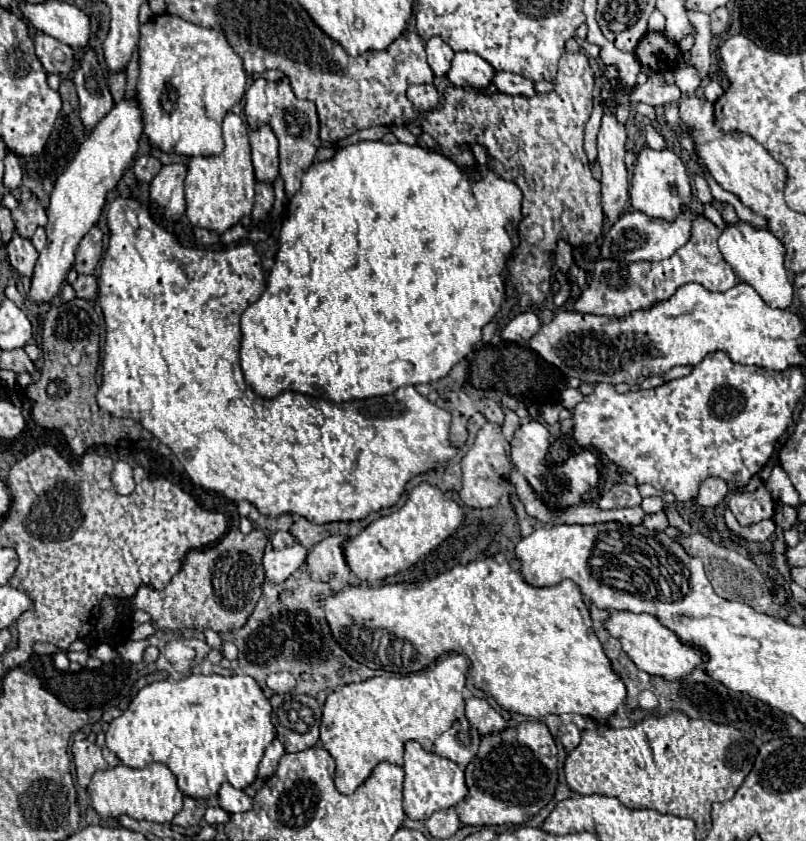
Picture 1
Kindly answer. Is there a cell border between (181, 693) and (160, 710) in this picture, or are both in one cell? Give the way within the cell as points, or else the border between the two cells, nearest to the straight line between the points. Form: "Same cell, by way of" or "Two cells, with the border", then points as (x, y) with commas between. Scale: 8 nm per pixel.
Same cell, by way of (172, 703)

